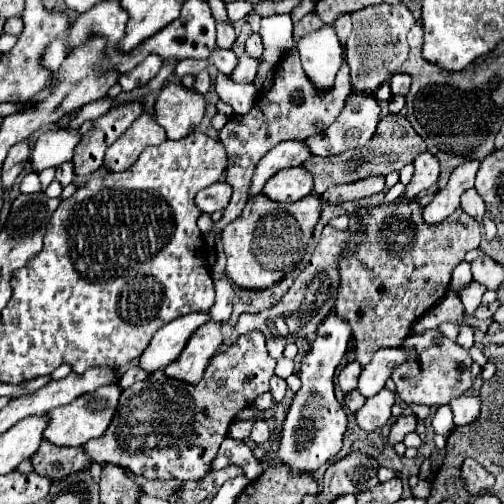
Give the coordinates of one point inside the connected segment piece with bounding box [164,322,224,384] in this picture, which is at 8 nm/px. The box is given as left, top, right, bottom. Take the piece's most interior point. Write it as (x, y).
(189, 367)

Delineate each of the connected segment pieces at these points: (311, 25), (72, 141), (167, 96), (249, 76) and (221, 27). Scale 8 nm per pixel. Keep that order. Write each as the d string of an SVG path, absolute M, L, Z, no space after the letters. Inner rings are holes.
M314 12L306 14L300 22L296 22L296 26L294 26L294 38L300 38L300 36L304 36L304 34L308 34L308 32L320 28L320 26L324 26L324 24L320 24L320 18Z
M60 126L54 132L40 132L30 158L32 172L40 174L46 168L58 168L60 164L68 162L80 138L80 132L70 130L68 126Z
M166 84L154 104L154 120L166 130L168 140L186 138L204 116L204 98L182 84Z
M244 52L238 58L238 66L232 72L232 80L234 82L252 82L256 72L258 72L258 64L260 64L260 60L256 60Z
M218 24L218 34L216 34L216 44L220 48L232 48L236 40L234 28L230 24Z

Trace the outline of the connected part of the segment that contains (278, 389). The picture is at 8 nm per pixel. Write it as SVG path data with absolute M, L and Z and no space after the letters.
M272 378L270 380L270 394L276 402L280 402L284 398L284 392L286 392L286 380L282 378Z

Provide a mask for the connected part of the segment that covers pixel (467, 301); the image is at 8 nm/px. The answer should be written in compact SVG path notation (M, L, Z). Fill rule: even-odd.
M472 282L470 286L466 286L460 292L460 300L462 300L464 308L466 308L466 314L474 314L474 310L478 308L484 292L486 292L486 288L482 284L476 284L476 282Z

